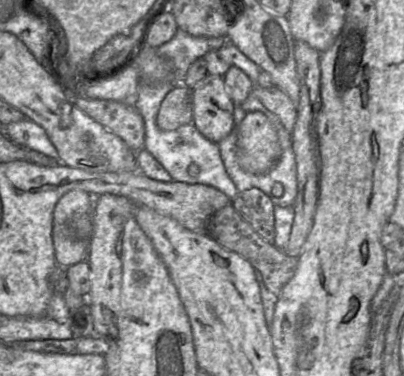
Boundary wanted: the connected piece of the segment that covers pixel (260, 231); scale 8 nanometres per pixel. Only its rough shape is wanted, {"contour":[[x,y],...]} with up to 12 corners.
{"contour":[[256,188],[230,204],[260,237],[274,244],[275,205]]}

